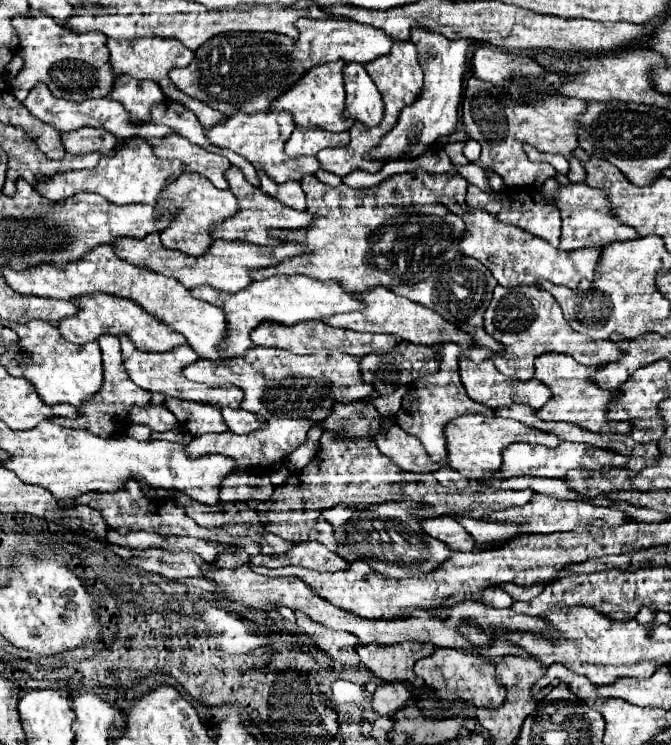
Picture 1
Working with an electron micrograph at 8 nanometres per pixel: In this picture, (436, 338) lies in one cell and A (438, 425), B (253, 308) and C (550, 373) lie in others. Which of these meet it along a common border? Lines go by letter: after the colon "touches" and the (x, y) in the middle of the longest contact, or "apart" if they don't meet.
A: touches (450, 342)
B: touches (349, 311)
C: apart

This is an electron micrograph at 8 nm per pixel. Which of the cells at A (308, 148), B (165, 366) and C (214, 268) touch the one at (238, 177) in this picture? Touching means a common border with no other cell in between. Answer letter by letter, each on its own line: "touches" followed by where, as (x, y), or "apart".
A: apart
B: apart
C: touches (250, 242)

